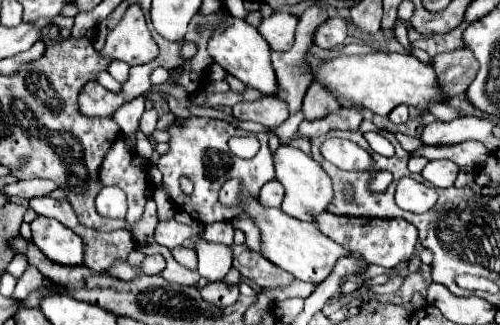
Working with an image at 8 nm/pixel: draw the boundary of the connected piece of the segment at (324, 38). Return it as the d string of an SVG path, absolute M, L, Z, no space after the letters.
M332 17L326 19L312 35L314 43L322 49L334 49L340 47L346 41L346 19Z

